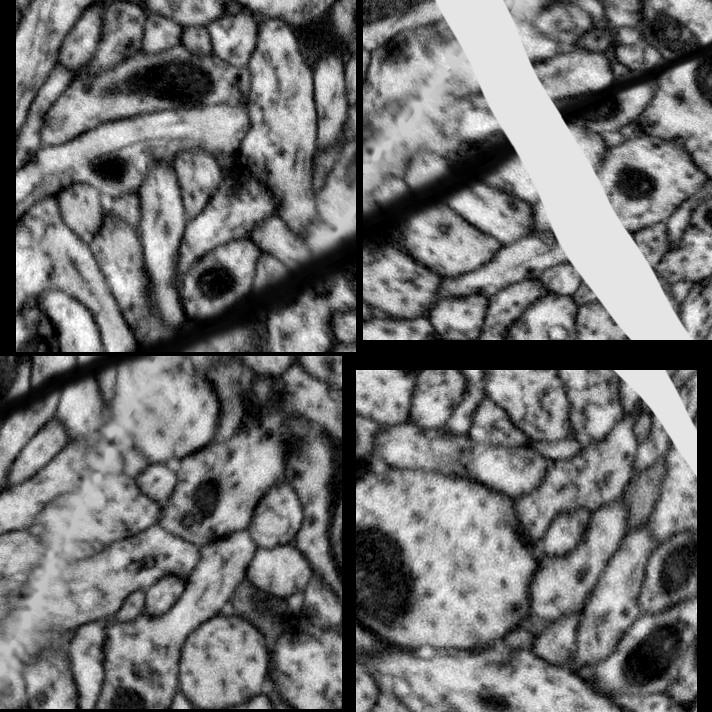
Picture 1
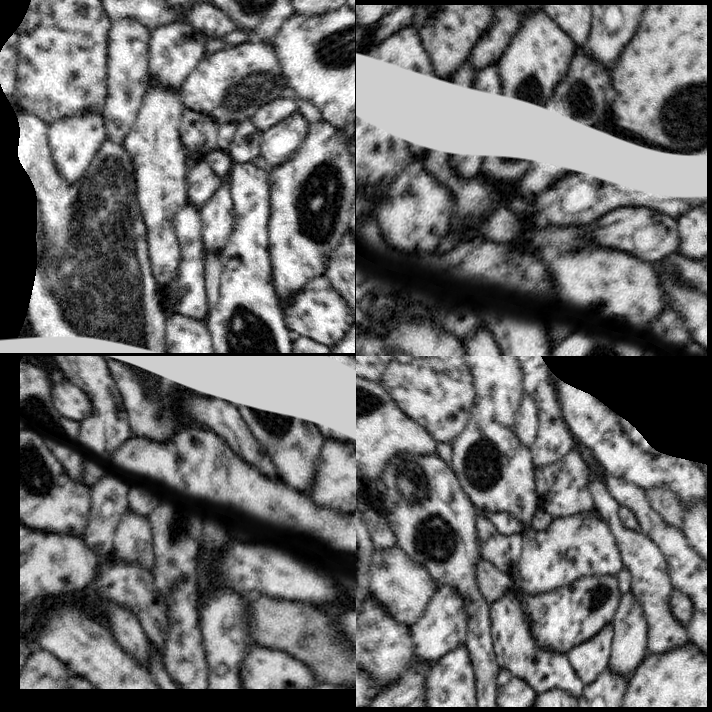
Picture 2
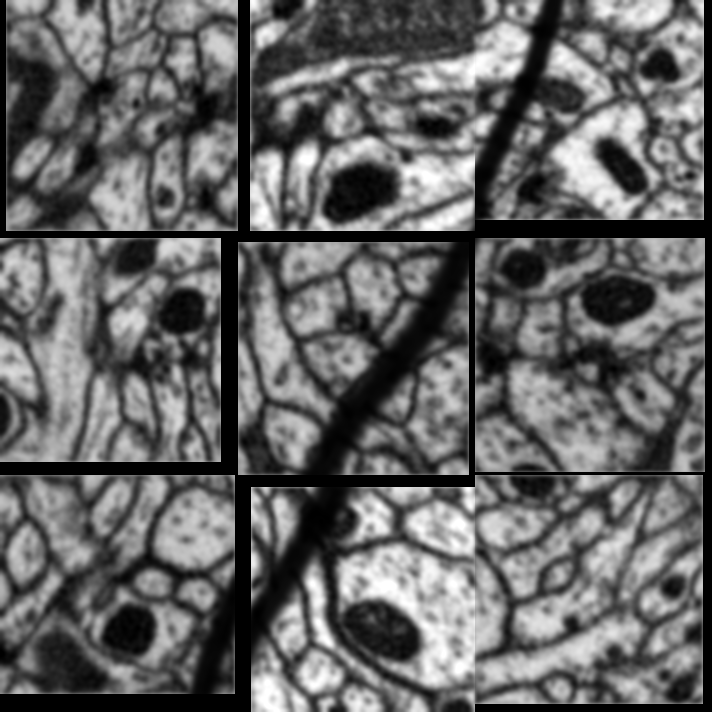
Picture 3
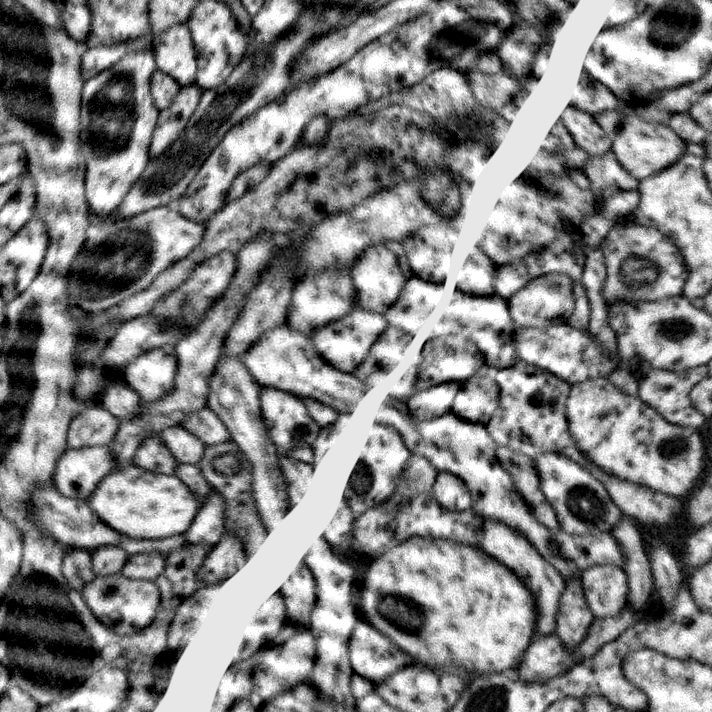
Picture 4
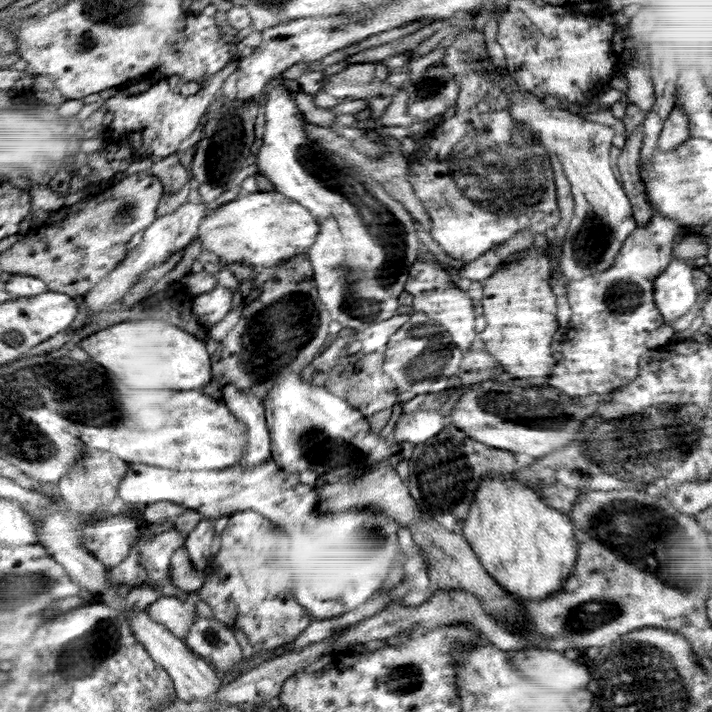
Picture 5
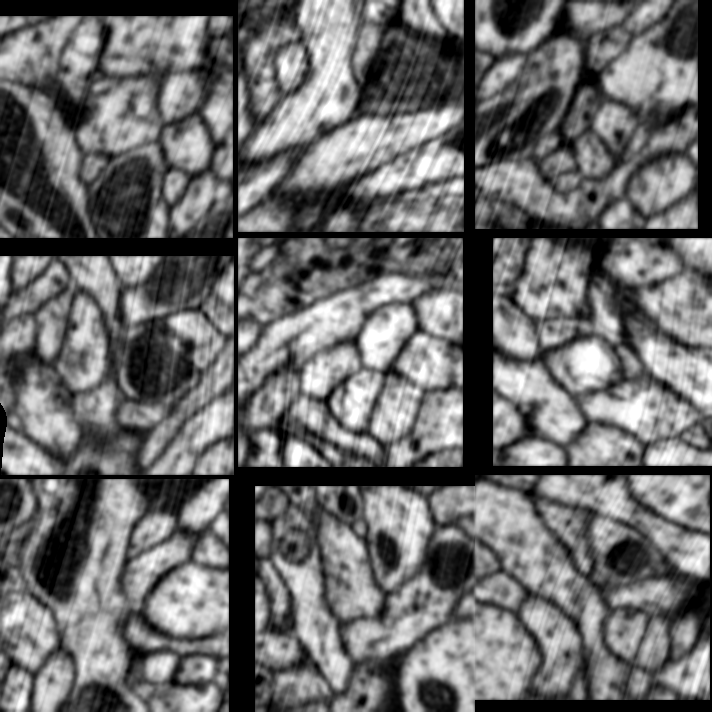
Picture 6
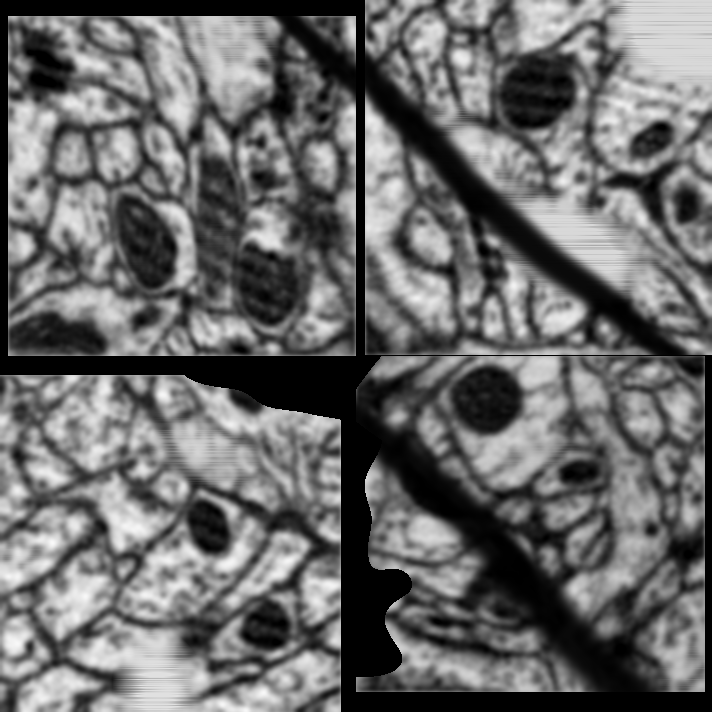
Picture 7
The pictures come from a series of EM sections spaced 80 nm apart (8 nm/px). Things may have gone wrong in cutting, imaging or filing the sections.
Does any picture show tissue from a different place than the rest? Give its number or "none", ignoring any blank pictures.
5

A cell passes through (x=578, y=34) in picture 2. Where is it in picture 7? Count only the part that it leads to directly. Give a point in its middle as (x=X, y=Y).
(x=586, y=45)

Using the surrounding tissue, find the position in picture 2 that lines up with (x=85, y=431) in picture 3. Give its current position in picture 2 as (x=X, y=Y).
(x=404, y=342)

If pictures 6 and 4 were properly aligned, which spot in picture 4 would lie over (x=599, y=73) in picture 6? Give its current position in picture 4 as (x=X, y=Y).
(x=545, y=19)

